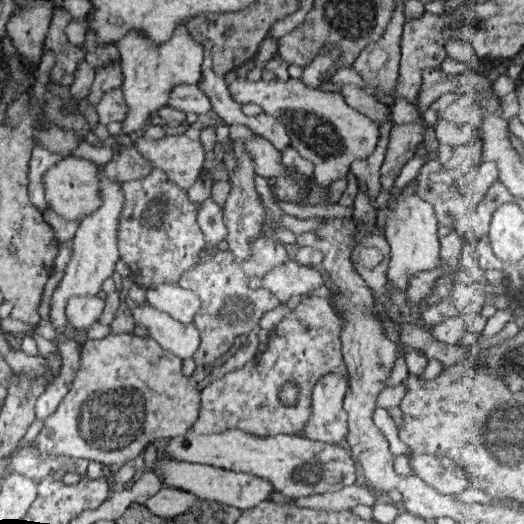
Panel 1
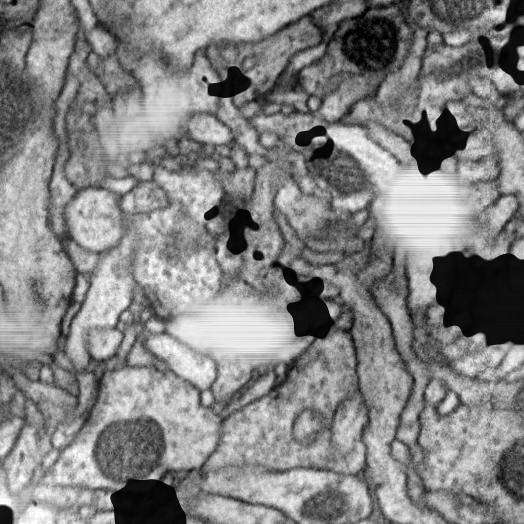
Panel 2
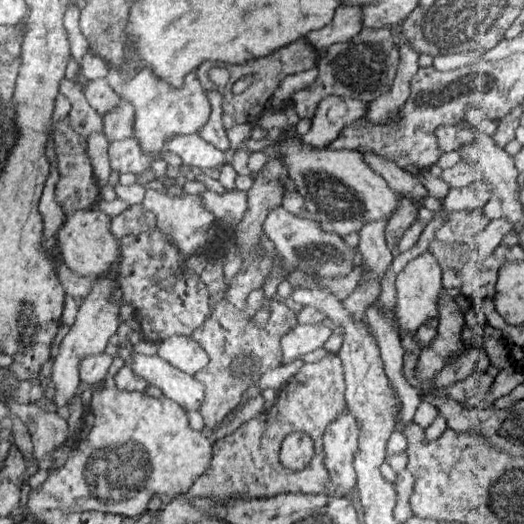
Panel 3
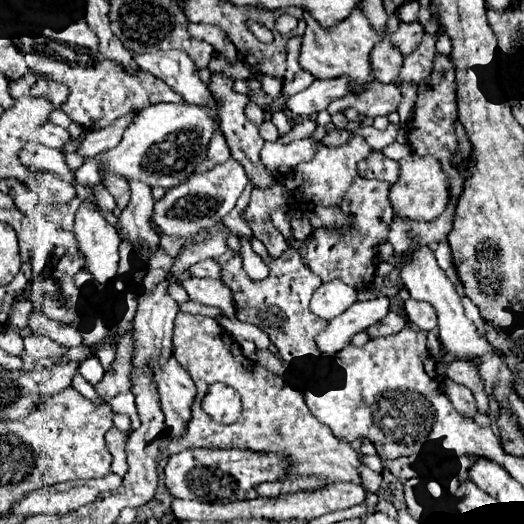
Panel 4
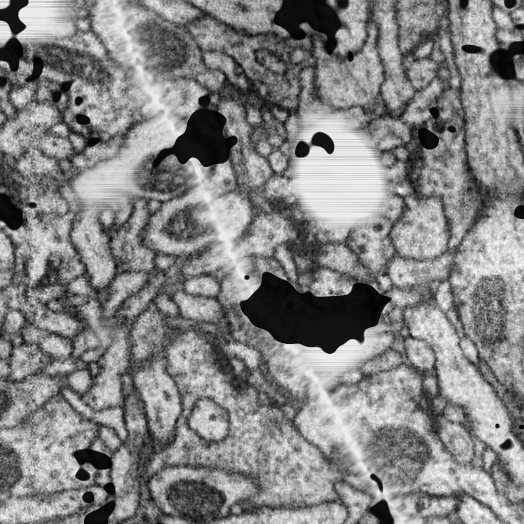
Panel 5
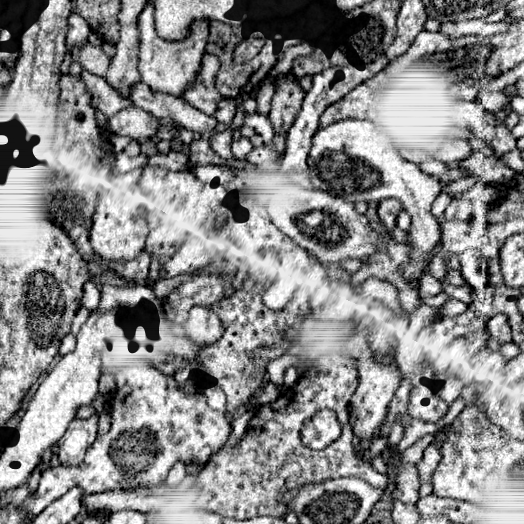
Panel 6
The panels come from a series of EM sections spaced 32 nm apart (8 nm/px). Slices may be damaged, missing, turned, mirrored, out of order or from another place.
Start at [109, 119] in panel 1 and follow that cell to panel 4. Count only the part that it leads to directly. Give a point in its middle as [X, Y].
[377, 100]

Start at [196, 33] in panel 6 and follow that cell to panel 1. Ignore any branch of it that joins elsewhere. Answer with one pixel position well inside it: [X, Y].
[150, 72]

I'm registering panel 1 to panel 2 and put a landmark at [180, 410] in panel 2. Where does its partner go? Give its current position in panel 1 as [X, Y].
[163, 378]

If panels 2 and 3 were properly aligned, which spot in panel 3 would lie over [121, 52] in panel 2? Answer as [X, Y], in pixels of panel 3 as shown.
[111, 75]

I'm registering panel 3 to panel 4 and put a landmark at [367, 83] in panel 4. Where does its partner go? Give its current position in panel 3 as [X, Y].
[140, 136]

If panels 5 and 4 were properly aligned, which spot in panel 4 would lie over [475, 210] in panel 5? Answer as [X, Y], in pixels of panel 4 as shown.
[469, 169]

